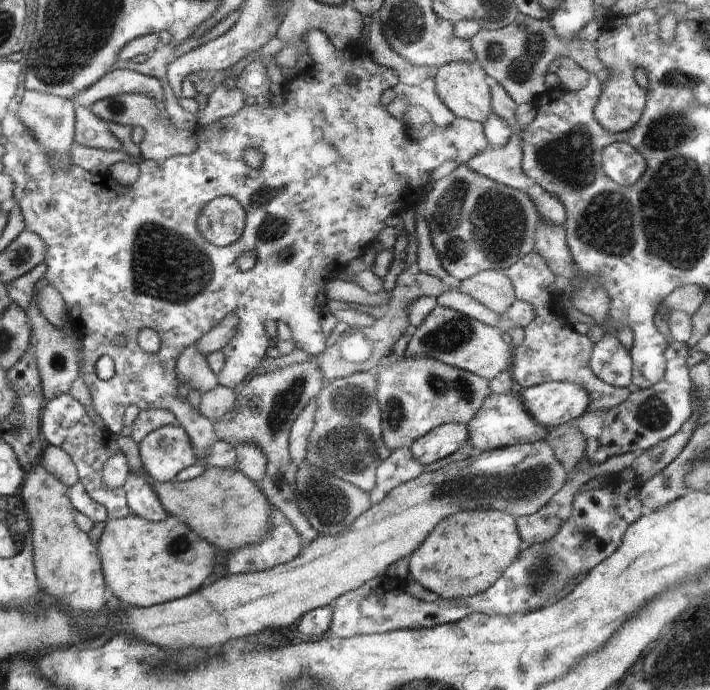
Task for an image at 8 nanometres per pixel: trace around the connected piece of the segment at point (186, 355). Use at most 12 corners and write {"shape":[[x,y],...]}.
{"shape":[[196,344],[176,360],[178,396],[218,386],[217,375]]}

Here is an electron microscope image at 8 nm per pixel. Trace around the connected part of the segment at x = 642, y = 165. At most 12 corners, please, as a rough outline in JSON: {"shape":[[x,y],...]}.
{"shape":[[630,144],[603,149],[602,168],[616,184],[634,186],[646,162]]}

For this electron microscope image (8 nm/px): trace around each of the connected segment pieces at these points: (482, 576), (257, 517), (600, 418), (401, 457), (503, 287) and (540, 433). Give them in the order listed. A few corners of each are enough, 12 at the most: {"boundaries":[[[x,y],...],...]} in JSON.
{"boundaries":[[[491,509],[444,518],[409,576],[440,599],[485,592],[524,547]],[[240,470],[151,484],[168,515],[228,553],[268,532],[272,506]],[[687,344],[661,382],[575,421],[601,464],[652,448],[692,417]],[[408,448],[392,451],[376,468],[371,505],[417,478],[423,465]],[[500,271],[478,272],[456,290],[504,316],[515,286]],[[490,393],[467,425],[480,452],[532,444],[538,424],[517,395]]]}

